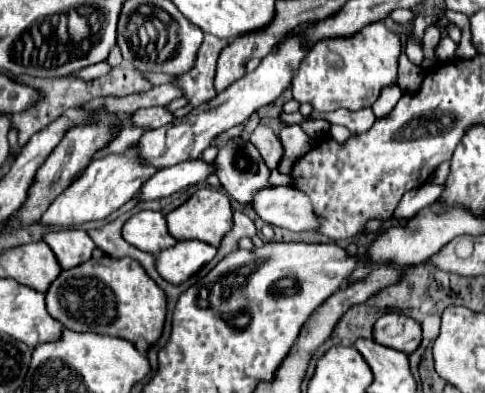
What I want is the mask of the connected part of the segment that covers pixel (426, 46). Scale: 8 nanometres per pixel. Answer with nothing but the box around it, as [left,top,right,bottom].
[423,22,441,58]

